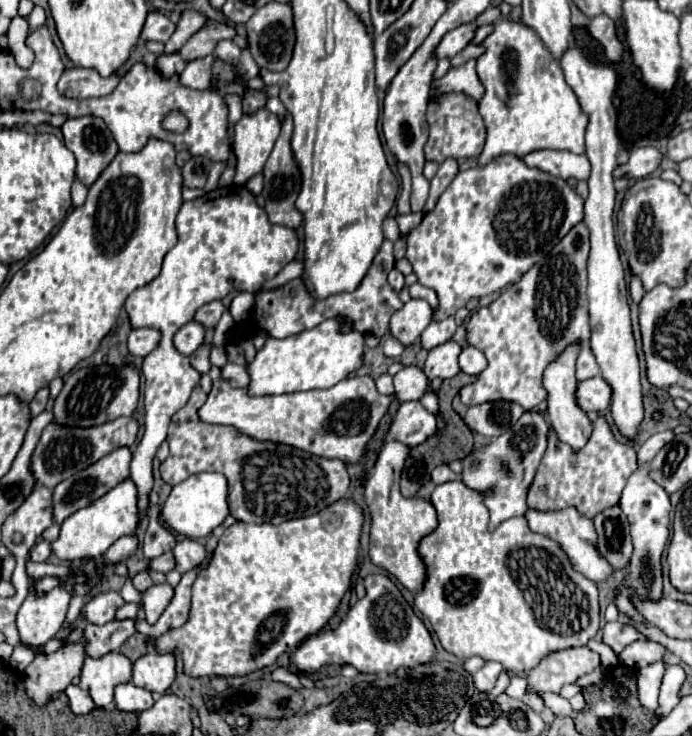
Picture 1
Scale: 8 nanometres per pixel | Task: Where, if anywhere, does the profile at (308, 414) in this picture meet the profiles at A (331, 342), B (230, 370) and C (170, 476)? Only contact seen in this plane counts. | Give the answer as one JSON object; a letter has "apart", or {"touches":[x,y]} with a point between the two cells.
{"A":{"touches":[298,391]},"B":{"touches":[229,382]},"C":{"touches":[265,439]}}

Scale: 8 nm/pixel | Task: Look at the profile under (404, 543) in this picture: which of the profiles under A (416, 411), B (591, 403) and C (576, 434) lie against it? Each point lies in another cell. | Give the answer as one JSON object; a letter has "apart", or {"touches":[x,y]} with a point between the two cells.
{"A":{"touches":[400,441]},"B":"apart","C":"apart"}

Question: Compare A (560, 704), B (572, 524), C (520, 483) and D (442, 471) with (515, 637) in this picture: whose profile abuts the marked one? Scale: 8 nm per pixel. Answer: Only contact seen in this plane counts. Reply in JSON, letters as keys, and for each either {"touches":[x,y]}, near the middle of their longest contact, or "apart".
{"A":"apart","B":{"touches":[562,549]},"C":{"touches":[487,507]},"D":{"touches":[447,481]}}

